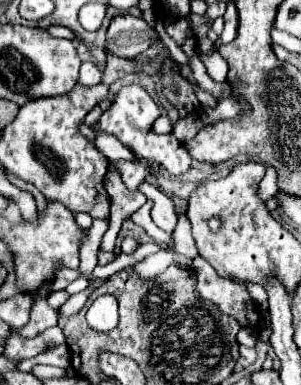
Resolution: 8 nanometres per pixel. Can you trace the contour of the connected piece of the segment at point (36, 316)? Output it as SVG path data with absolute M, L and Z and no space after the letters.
M46 298L37 299L33 302L28 325L24 325L18 333L26 339L32 339L40 335L44 329L48 329L48 325L56 325L56 319L58 319L58 309L51 308Z

